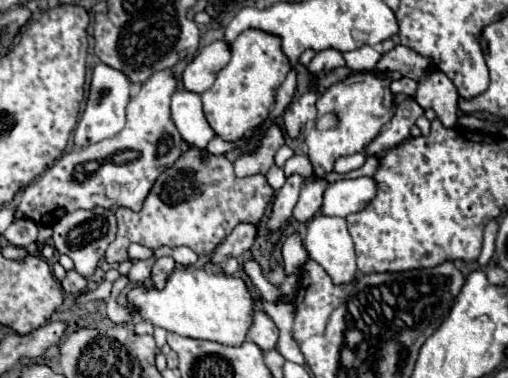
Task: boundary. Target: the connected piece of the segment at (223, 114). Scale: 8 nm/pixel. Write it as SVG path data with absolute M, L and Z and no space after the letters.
M261 29L243 31L231 45L231 61L217 73L213 87L201 93L203 113L213 131L223 141L237 141L245 131L261 125L269 117L269 105L291 71L287 55L281 51L281 39Z

